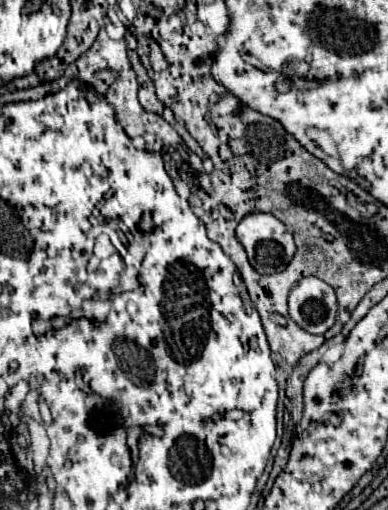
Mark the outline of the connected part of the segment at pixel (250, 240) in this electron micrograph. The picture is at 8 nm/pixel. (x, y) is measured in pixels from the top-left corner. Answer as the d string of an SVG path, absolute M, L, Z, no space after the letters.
M248 213L236 227L236 237L238 241L244 245L248 259L252 263L252 267L262 273L262 275L270 275L270 273L278 273L284 271L286 265L292 261L296 245L294 245L294 237L290 233L286 233L286 225L282 221L278 221L272 213Z

